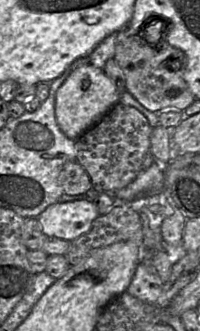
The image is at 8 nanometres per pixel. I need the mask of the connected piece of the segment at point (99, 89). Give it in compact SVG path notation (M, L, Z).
M93 65L77 68L56 92L55 117L61 131L77 140L85 131L101 120L119 102L119 91L103 69Z

